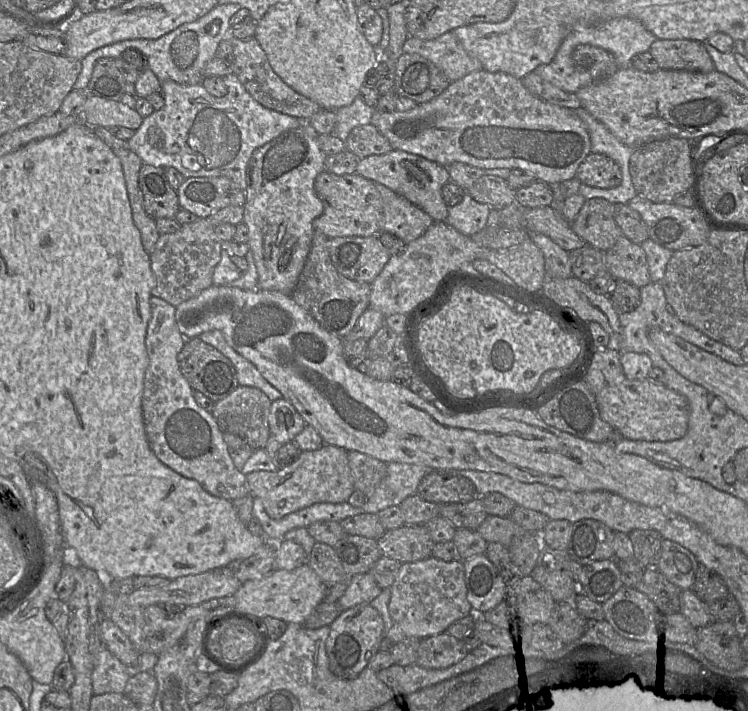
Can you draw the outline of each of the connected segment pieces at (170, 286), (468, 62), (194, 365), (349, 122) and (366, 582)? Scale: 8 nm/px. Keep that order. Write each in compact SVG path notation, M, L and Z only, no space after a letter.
M198 218L181 225L174 233L160 235L154 251L149 255L155 275L152 296L176 307L212 286L214 269L221 259L221 252L222 240L216 235L208 218Z
M451 31L432 40L409 36L403 45L403 53L418 54L428 59L445 74L450 82L482 69L480 61L465 51Z
M199 337L186 339L178 354L178 364L192 389L214 403L228 396L239 385L232 362Z
M359 95L350 105L335 110L336 124L332 134L345 142L352 129L371 122L375 110Z
M369 573L352 575L348 579L348 586L339 598L338 603L343 610L353 606L370 603L382 591L373 576Z

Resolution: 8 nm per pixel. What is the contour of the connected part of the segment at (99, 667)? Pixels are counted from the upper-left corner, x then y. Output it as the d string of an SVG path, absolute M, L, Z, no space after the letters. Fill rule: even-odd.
M103 646L95 656L92 672L93 694L124 693L130 677L130 668Z

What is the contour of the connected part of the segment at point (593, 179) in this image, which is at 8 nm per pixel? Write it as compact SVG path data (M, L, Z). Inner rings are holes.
M590 153L577 169L576 177L581 184L608 189L621 184L622 174L619 165L601 153Z

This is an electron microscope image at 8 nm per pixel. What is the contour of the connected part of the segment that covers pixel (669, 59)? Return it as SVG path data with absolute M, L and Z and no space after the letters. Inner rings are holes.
M657 39L650 47L660 69L708 73L715 70L704 43L690 39Z

